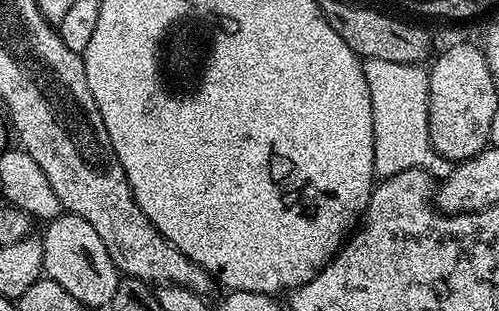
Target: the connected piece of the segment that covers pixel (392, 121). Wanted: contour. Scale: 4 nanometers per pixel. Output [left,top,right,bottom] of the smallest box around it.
[363,59,453,180]

